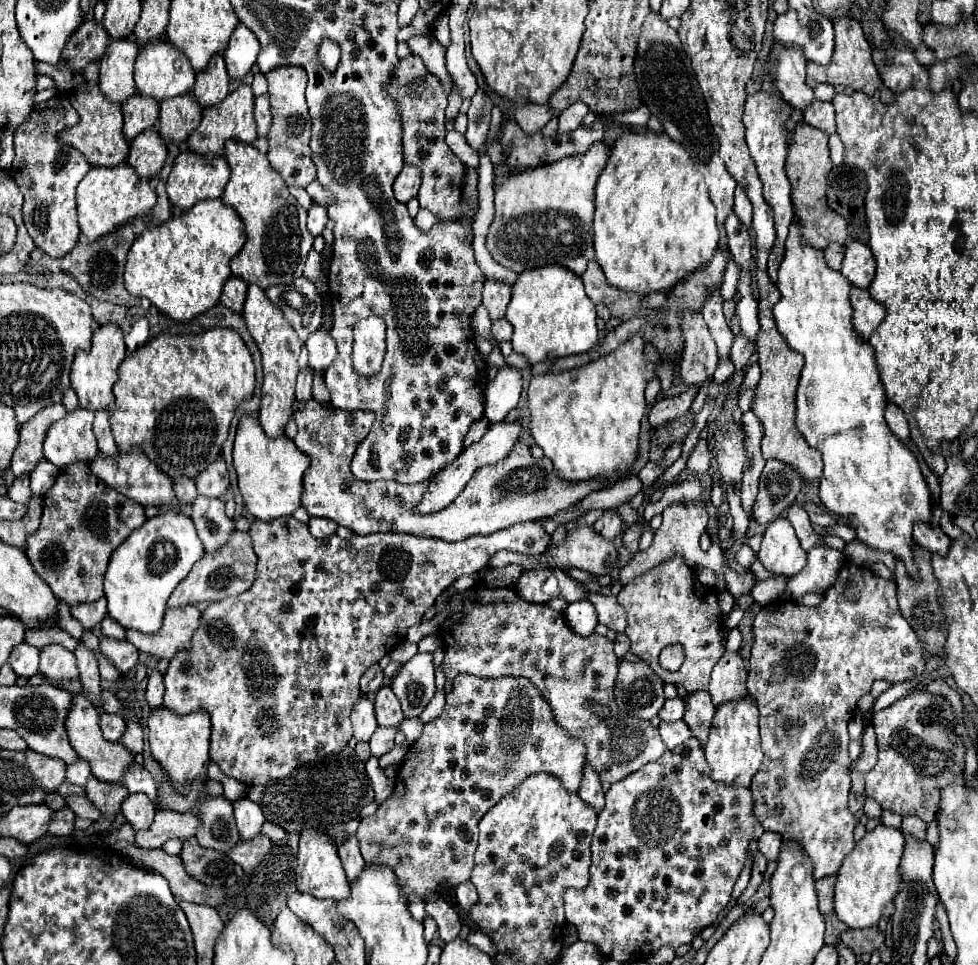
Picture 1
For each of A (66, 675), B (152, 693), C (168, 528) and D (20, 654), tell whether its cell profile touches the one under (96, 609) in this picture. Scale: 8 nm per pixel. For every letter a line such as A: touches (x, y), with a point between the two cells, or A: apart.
A: apart
B: apart
C: touches (106, 604)
D: apart

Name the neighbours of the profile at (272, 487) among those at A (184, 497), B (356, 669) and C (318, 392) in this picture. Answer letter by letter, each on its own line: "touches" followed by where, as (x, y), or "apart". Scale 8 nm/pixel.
A: apart
B: touches (272, 519)
C: apart

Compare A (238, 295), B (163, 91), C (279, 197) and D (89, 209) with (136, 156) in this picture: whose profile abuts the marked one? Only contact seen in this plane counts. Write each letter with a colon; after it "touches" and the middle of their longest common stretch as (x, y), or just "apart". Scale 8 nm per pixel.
A: apart
B: apart
C: apart
D: touches (135, 172)

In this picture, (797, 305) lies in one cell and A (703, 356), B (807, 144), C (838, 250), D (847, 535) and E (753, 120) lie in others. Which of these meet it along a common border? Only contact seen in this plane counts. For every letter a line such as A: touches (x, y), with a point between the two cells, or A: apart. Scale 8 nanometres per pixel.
A: apart
B: touches (802, 235)
C: touches (827, 263)
D: touches (853, 529)
E: touches (784, 250)

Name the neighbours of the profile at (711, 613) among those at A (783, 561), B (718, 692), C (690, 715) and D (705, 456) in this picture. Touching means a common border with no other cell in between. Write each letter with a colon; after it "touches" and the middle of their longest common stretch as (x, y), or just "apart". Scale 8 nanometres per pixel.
A: apart
B: touches (712, 669)
C: touches (698, 691)
D: apart

